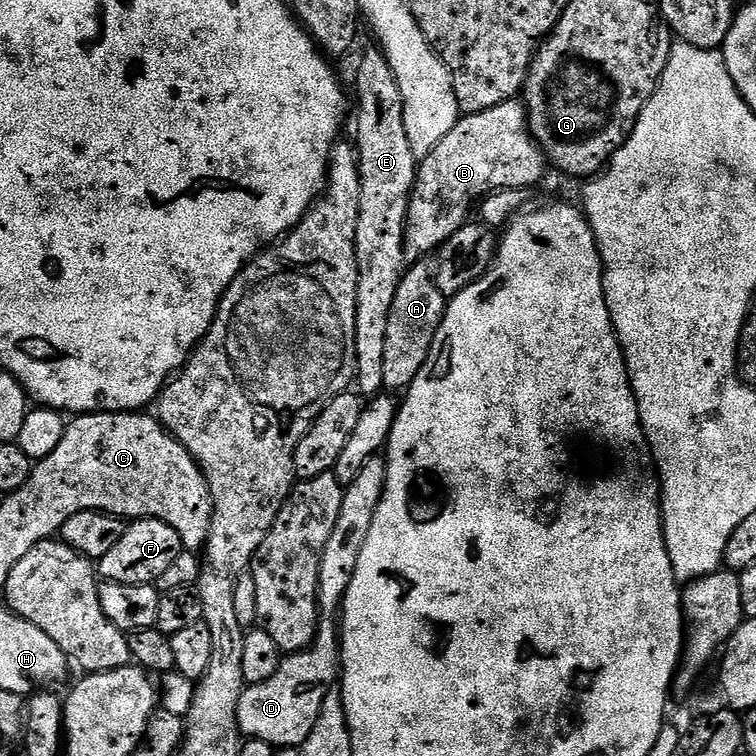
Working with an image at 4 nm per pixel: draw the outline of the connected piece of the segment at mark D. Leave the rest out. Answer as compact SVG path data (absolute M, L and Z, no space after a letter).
M383 455L371 456L362 470L358 470L358 478L346 485L342 510L338 514L338 522L334 522L334 534L330 534L330 542L326 542L326 550L322 550L320 559L316 602L321 618L316 625L316 637L310 648L285 655L274 678L266 678L266 682L245 687L236 715L238 726L245 737L270 742L277 750L299 749L306 738L310 738L310 730L314 730L314 722L318 722L322 702L326 694L333 691L340 670L340 633L337 621L332 621L328 616L341 611L354 570L358 570L358 554L362 554L362 546L366 546L370 522L374 522L376 507L384 493L387 469Z

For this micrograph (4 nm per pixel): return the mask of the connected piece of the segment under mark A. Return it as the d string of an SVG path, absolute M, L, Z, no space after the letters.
M424 262L413 263L400 277L394 306L390 306L390 322L386 322L386 355L382 361L382 378L389 393L400 394L418 378L418 370L426 362L444 317L446 298L438 290L433 269Z

